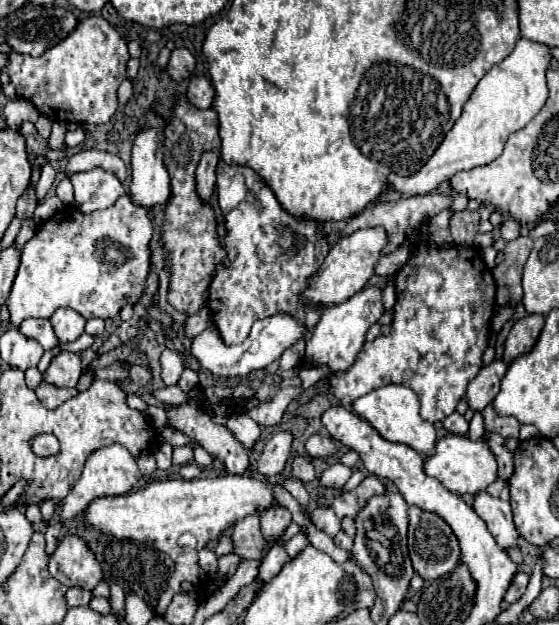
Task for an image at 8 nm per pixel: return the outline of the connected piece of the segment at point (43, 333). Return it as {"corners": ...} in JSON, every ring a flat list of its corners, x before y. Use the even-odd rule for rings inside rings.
{"corners":[[26,319,20,323,20,333,24,333,26,337,38,341,42,345,42,349,52,349,58,345,58,339,52,331,52,325,48,319]]}

